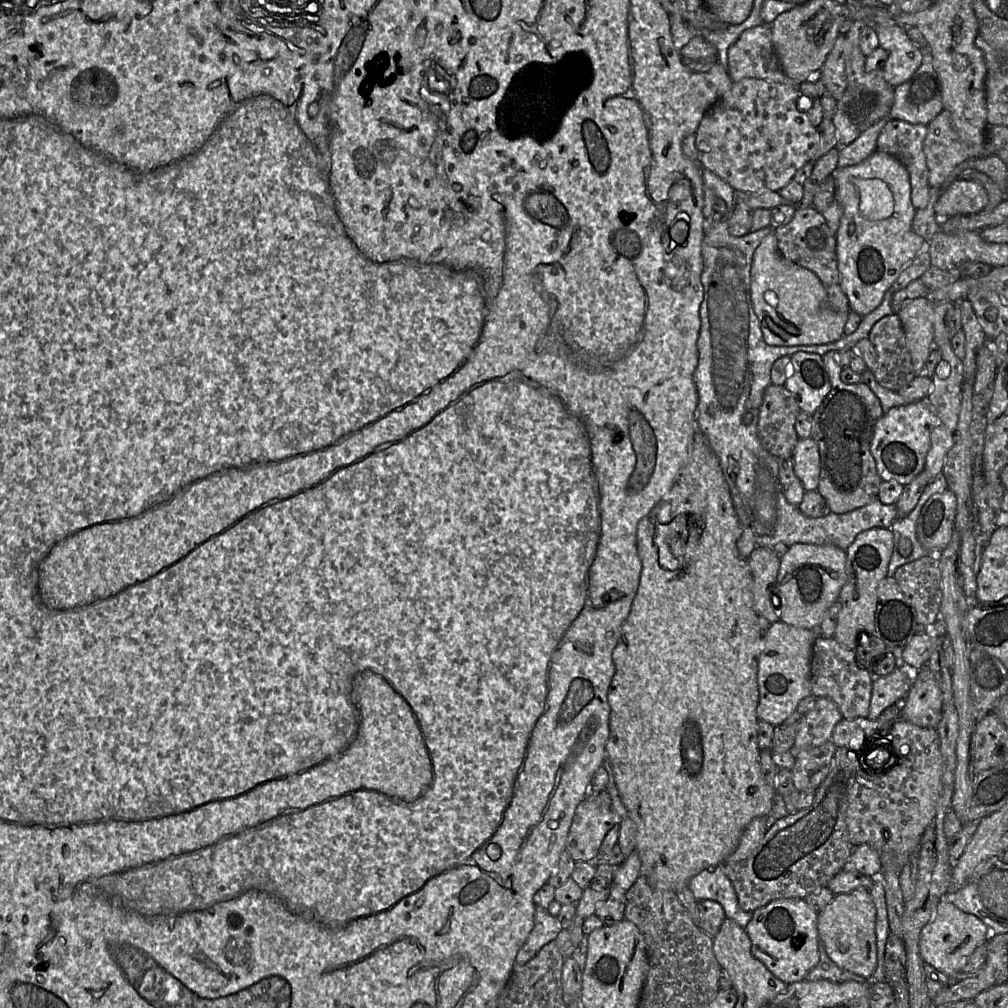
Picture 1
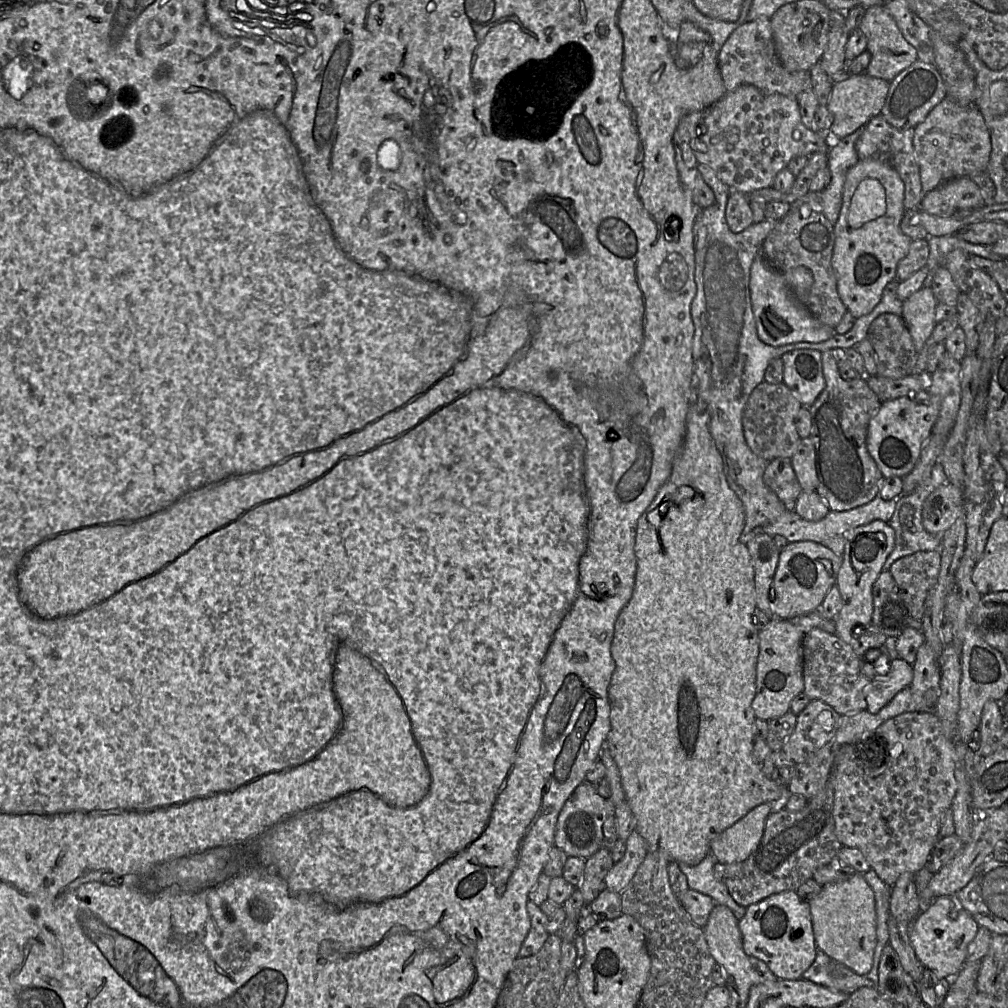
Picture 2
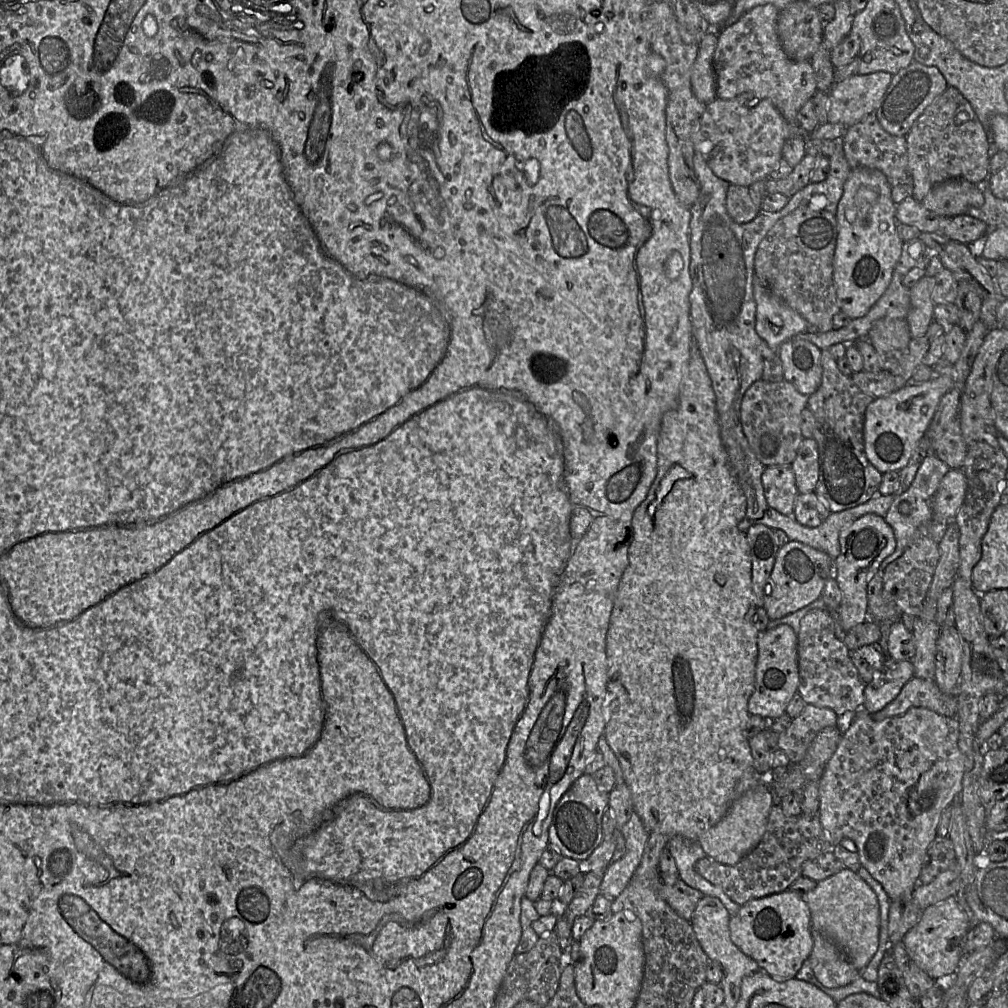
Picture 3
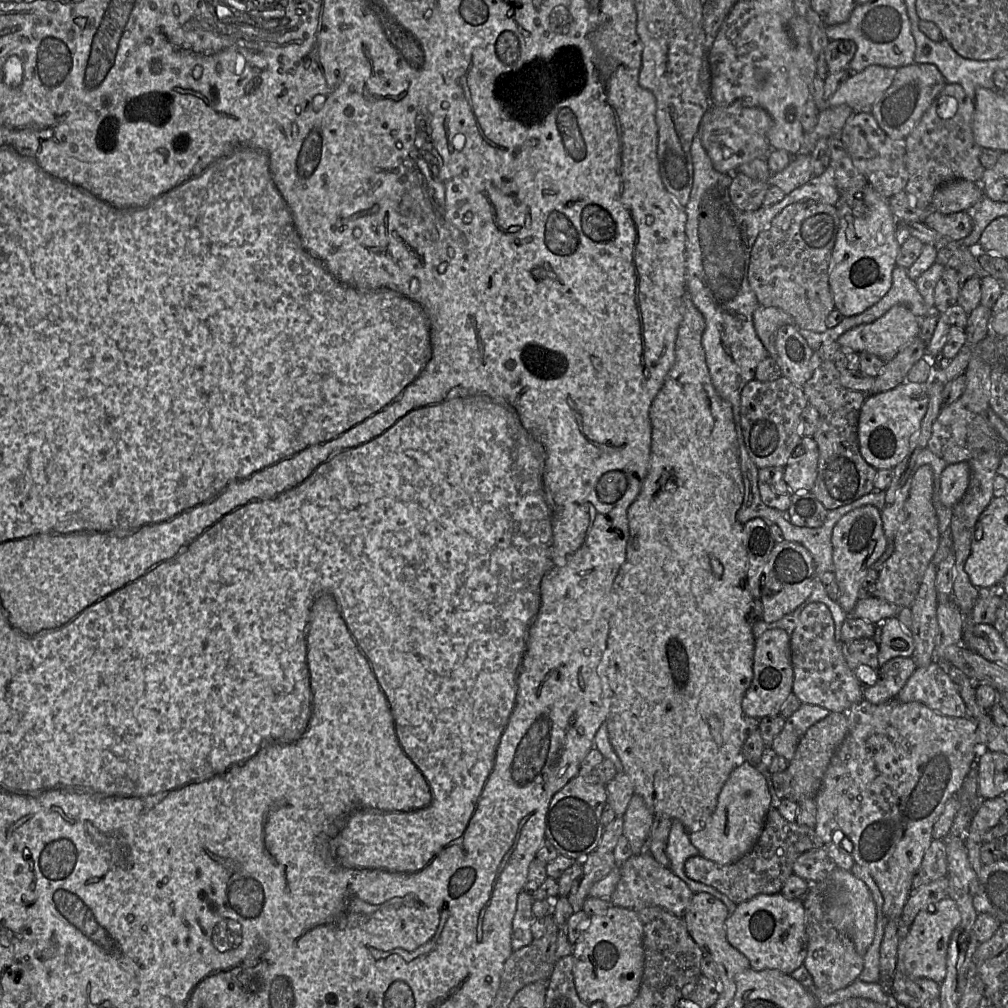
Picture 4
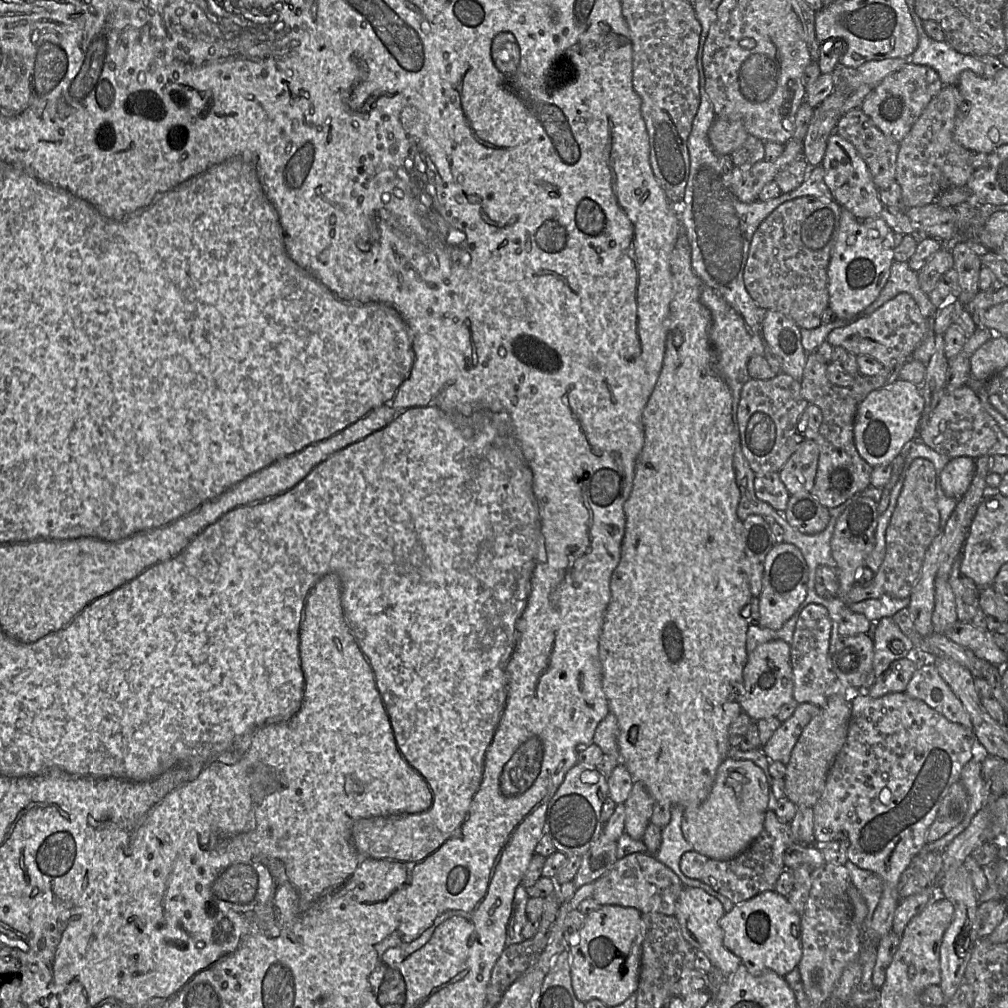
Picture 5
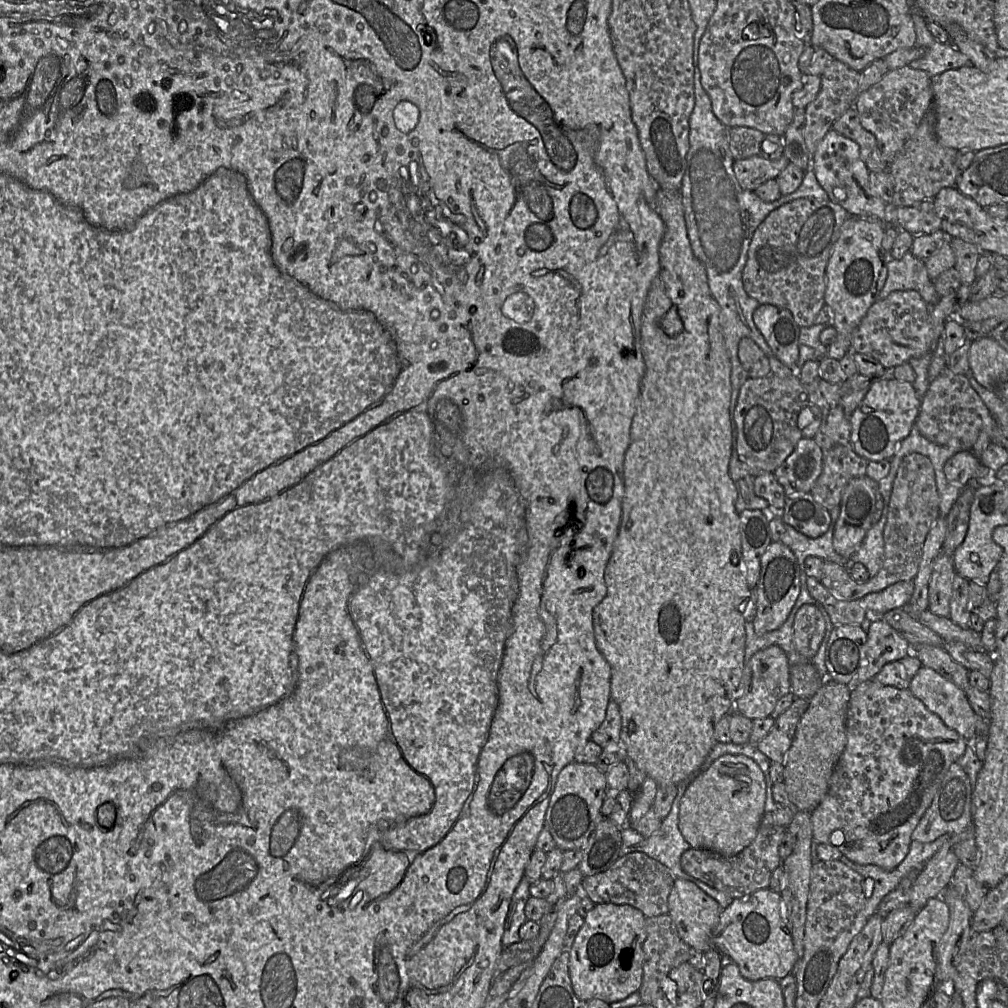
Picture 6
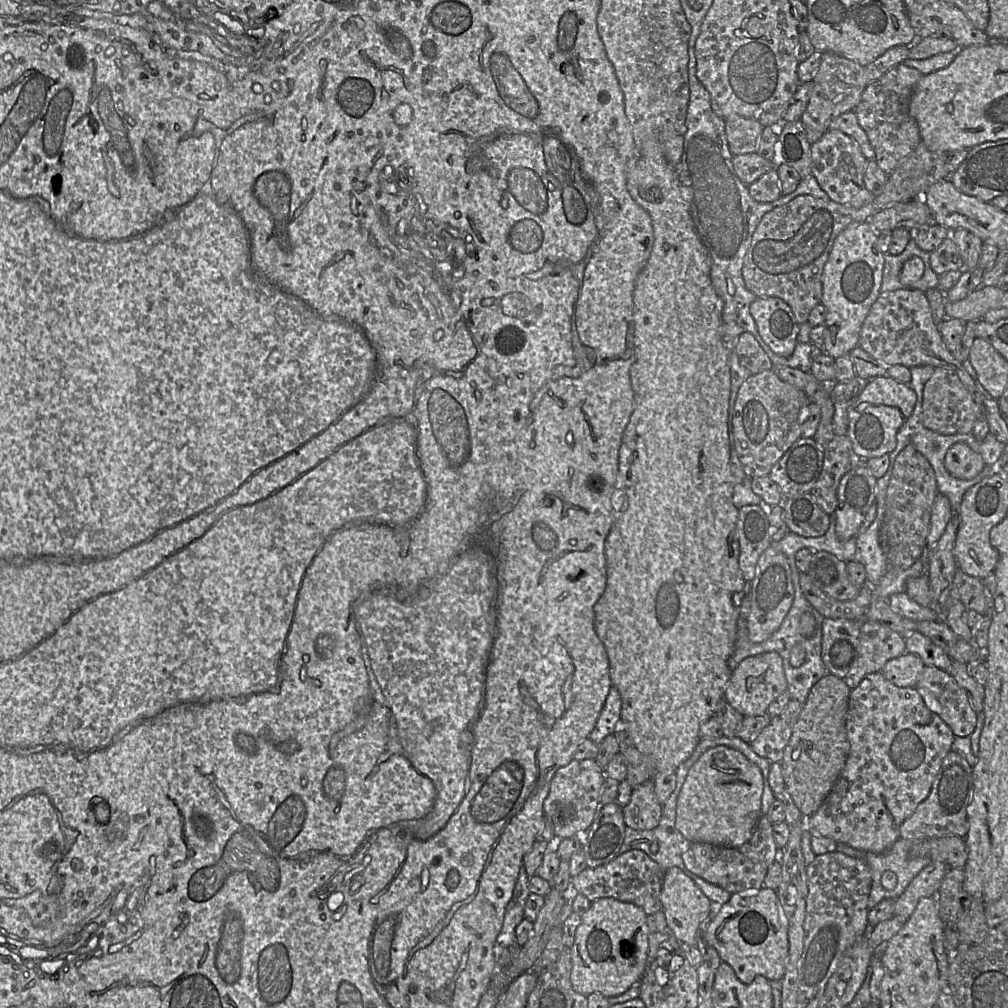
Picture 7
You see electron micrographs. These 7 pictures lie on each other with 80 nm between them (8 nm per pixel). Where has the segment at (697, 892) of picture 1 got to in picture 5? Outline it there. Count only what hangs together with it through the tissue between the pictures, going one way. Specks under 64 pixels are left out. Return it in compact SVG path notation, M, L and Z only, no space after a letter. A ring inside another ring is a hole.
M672 805L670 822L661 830L662 842L660 849L653 856L670 868L678 876L684 886L703 889L722 903L726 913L730 912L735 905L730 899L715 891L707 884L687 877L680 869L680 860L683 854L694 850L692 845L685 840L682 833L681 823L683 811L684 809L681 806Z

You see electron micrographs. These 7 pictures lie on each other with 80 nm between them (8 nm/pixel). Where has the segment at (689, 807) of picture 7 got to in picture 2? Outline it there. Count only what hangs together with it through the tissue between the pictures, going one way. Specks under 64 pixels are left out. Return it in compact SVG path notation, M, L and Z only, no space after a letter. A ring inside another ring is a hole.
M769 803L760 804L718 835L710 845L718 863L734 864L746 860L759 846L770 813Z

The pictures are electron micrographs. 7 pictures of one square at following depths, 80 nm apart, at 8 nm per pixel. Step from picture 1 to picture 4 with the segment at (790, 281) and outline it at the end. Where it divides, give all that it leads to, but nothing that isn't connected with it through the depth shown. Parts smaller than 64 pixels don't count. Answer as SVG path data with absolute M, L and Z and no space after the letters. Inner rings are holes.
M759 305L753 313L753 322L756 333L769 354L776 357L775 336L778 329L785 325L795 325L793 317L777 307Z

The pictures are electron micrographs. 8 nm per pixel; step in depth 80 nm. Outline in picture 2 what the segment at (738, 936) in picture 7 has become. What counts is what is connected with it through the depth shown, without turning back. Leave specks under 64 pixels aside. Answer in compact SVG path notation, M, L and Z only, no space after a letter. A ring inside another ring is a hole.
M795 891L777 893L746 907L738 925L745 953L763 961L778 979L800 980L815 961L816 944L810 906Z

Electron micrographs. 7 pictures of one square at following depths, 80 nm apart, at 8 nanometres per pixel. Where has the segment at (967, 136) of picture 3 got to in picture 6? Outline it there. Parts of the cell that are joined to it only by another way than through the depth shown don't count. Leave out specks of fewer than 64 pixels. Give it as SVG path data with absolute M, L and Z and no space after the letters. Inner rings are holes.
M931 107L923 116L915 133L905 143L902 151L889 165L894 180L893 207L908 207L924 200L933 200L937 193L946 187L956 186L962 171L956 165L957 151L942 146L935 133L936 115Z

